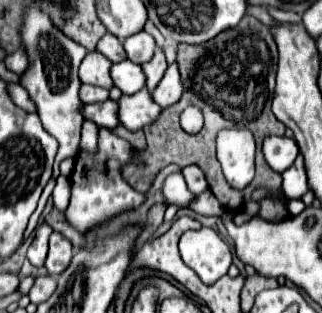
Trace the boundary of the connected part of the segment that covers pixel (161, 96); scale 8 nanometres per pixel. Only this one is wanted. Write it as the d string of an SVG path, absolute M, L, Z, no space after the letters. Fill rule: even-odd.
M172 63L162 79L162 83L158 83L158 87L154 89L154 101L160 107L170 107L174 105L184 93L184 85L180 79L180 71L178 71L178 63Z

